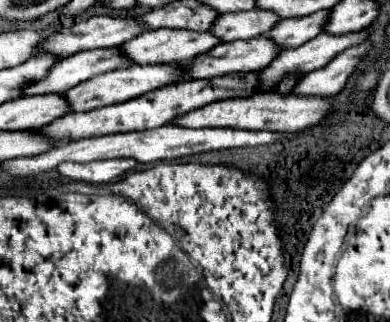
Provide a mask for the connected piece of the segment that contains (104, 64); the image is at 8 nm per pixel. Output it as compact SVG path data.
M116 47L80 51L78 55L72 55L72 57L66 57L62 61L54 63L54 67L50 67L46 77L42 77L38 83L30 83L22 95L30 97L30 95L62 93L68 87L76 87L78 83L82 83L94 75L108 73L108 71L114 71L114 69L120 69L126 65L130 65L128 59L122 57Z

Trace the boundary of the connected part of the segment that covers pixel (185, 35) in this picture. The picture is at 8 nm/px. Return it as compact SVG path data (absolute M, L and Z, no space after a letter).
M156 29L156 31L142 31L142 35L118 45L126 55L130 55L130 63L182 63L194 59L196 55L210 51L220 41L212 33L196 33L186 29Z

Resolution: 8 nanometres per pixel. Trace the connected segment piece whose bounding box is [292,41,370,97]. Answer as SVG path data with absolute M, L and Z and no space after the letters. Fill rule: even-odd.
M368 41L362 45L344 49L330 61L330 65L324 65L322 69L316 69L316 71L300 77L292 89L292 95L334 97L346 85L346 79L354 73L360 55L366 53L368 49L370 49Z

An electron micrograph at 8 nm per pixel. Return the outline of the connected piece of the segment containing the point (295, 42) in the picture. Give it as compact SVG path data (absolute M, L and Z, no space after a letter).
M318 11L310 17L298 17L298 19L282 19L276 23L276 27L270 29L268 37L280 47L280 49L294 49L304 45L306 41L320 35L322 25L326 23L328 11Z

